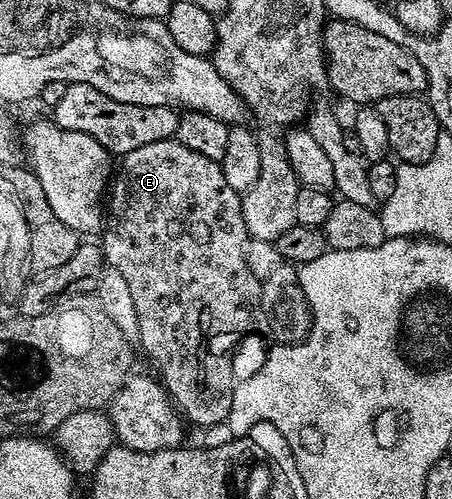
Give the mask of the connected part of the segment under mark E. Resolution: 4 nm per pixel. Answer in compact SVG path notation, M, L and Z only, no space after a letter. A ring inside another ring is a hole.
M170 138L166 141L153 141L150 145L142 145L142 149L134 149L130 153L126 153L118 163L118 170L115 172L114 178L110 183L110 194L106 199L106 218L102 228L102 250L107 263L107 266L118 269L118 273L122 273L123 279L126 281L126 289L130 289L130 301L134 301L134 313L138 317L138 347L148 354L149 359L153 365L156 366L155 374L158 376L160 383L163 384L165 391L168 393L169 399L178 408L179 414L183 416L189 424L191 422L196 427L216 427L227 420L230 413L230 405L232 404L232 389L234 386L234 378L232 379L232 350L240 343L240 338L243 335L248 335L256 326L261 326L264 323L264 310L260 308L260 284L261 280L258 277L254 277L254 273L250 271L250 265L248 264L248 252L246 250L249 234L246 229L246 221L242 217L242 205L240 200L242 198L241 192L230 189L230 184L227 183L226 177L222 173L219 162L211 159L210 157L202 157L202 153L194 153L194 149L186 149L186 145L182 145L176 138Z

